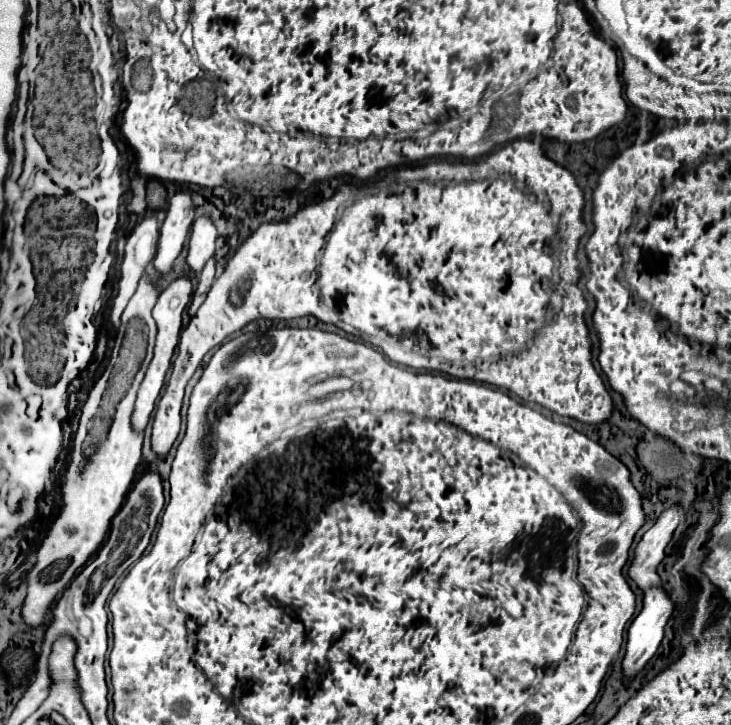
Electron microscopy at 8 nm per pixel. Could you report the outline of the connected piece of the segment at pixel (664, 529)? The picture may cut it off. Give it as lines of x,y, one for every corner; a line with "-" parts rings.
670,507
666,509
654,527
650,527
640,543
634,549
634,555
628,563
628,577
638,585
638,589
646,591
650,587
660,585
660,577
656,573
660,561
664,559
664,549
668,541
672,539
672,533
676,527
684,521
684,509
682,507

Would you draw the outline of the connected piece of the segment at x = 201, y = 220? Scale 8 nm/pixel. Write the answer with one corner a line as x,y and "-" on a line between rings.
198,217
192,225
190,241
188,241
188,267
200,275
206,261
214,255
214,241
216,241
216,227
210,217

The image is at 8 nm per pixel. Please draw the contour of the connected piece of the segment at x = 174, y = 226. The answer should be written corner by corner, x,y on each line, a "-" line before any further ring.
176,193
168,201
166,219
160,227
158,253
154,257
154,267
160,277
164,277
172,269
176,257
180,255
180,251
184,247
184,241
188,237
192,221
194,221
194,207
192,207
190,195

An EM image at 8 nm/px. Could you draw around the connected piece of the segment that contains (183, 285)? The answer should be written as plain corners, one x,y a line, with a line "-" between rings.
180,277
176,281
172,281
158,297
154,309
152,309
152,317
158,325
158,335
156,335
156,347
154,347
154,357
150,361
150,367
144,375
144,381
138,389
138,399
136,399
136,405
134,405
134,413
132,413
132,429
136,431
144,431
148,419
150,419
150,413
154,409
154,403
158,399
158,393
164,385
164,377
166,377
166,371
170,369
170,361
172,361
172,355
174,355
174,347
178,343
178,337
180,337
180,329
182,329
182,313
186,311
188,303
190,303
190,293
192,293
192,285
190,285
190,279
188,277

